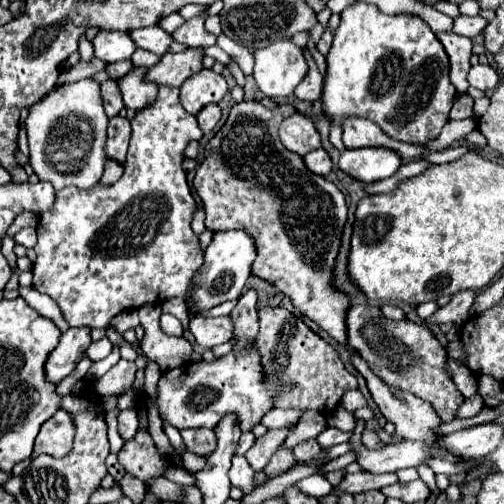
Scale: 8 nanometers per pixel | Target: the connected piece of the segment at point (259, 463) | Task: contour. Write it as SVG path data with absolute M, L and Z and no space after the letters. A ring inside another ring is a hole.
M286 425L286 427L280 427L280 429L268 429L266 435L258 437L256 443L246 451L246 461L250 463L250 467L254 471L262 471L270 457L276 453L276 449L286 441L286 437L296 429L296 425Z

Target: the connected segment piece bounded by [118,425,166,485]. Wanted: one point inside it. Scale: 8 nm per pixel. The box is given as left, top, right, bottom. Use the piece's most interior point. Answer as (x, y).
(139, 456)

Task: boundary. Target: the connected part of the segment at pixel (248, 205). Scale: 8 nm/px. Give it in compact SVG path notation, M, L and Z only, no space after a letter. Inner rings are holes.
M242 101L232 105L230 115L222 129L208 141L206 157L194 175L194 189L198 199L206 209L206 227L214 231L222 229L244 229L256 241L256 261L252 263L252 273L270 281L278 291L292 299L292 305L306 317L310 317L318 327L322 327L330 337L346 343L346 323L344 315L348 309L346 295L338 293L330 285L332 265L340 247L342 227L346 223L346 201L342 191L322 175L308 171L304 159L288 151L278 137L278 125L282 119L296 113L292 105L280 105L270 111L258 101Z

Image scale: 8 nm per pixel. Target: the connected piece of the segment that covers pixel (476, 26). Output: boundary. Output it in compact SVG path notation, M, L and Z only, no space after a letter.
M468 15L456 17L456 33L464 35L464 37L474 37L474 35L482 33L486 25L488 25L488 21L480 15L476 15L476 17L468 17Z

